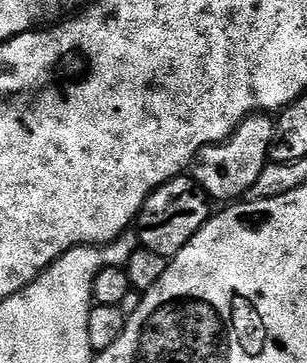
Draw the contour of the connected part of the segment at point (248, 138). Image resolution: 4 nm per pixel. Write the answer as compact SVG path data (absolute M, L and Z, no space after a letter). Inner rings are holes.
M269 115L248 117L227 140L208 145L197 152L191 166L191 176L214 202L236 202L244 198L251 187L255 187L255 179L259 179L263 167L270 162L273 122L274 118Z

